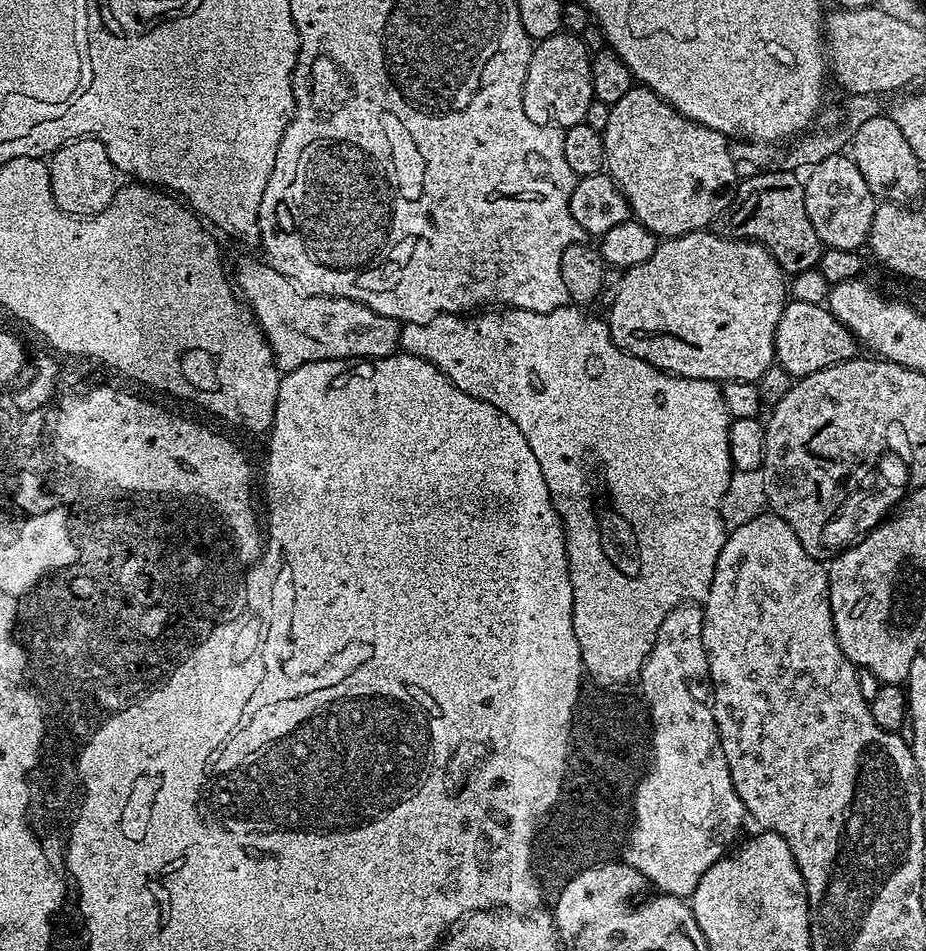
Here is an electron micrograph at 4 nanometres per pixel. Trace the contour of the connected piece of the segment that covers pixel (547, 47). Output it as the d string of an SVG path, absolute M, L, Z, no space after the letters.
M563 30L533 47L522 90L522 110L535 124L553 124L561 130L572 130L584 120L588 107L594 104L592 94L592 56L583 39Z

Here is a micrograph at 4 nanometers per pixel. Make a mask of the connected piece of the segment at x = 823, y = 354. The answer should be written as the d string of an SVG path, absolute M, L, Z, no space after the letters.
M789 299L782 310L782 318L778 318L778 330L776 331L776 359L779 367L785 368L794 378L809 376L823 368L829 368L835 364L841 364L844 360L857 359L858 341L852 332L827 306L823 304L811 304L810 302L798 302Z

